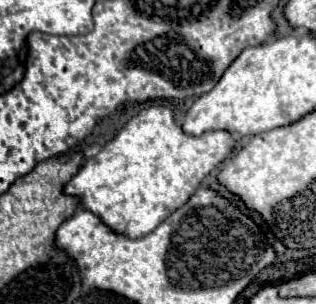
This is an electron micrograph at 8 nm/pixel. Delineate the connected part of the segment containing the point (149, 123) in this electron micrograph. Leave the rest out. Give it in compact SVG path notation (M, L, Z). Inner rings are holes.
M151 105L135 115L121 133L105 145L105 149L83 163L79 173L65 185L67 195L79 195L85 209L99 215L111 229L125 233L127 237L143 237L151 233L161 221L165 221L175 209L183 207L187 199L195 193L201 181L217 169L219 163L227 159L227 155L237 147L237 141L229 131L207 131L201 137L187 135L181 125L175 123L173 111L165 105Z

